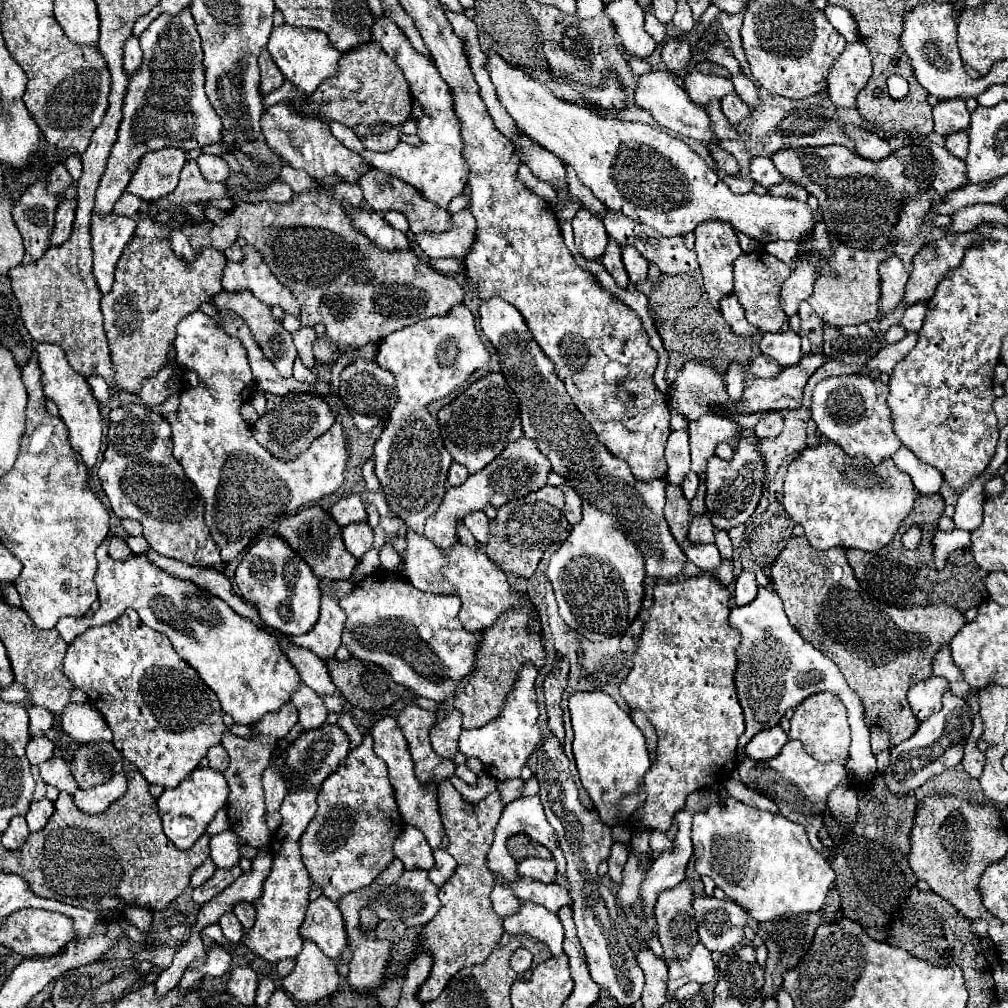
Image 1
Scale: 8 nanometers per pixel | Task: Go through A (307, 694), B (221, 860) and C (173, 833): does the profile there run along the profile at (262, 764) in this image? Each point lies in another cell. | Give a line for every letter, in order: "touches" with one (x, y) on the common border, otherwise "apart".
A: touches (296, 709)
B: touches (236, 833)
C: touches (228, 788)

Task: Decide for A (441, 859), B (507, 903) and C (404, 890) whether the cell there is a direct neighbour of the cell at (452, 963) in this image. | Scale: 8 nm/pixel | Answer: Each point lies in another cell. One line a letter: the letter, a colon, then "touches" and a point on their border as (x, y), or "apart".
A: touches (455, 869)
B: touches (490, 897)
C: touches (438, 910)

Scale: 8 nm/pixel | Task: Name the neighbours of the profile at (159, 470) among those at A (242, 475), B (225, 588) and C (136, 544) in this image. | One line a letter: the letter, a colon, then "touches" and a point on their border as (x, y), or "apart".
A: touches (196, 489)
B: touches (182, 561)
C: touches (146, 541)

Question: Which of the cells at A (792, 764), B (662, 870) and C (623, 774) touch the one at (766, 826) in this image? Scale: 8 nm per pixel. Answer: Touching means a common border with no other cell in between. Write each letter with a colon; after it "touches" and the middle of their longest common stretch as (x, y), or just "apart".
A: touches (804, 829)
B: touches (691, 837)
C: apart

